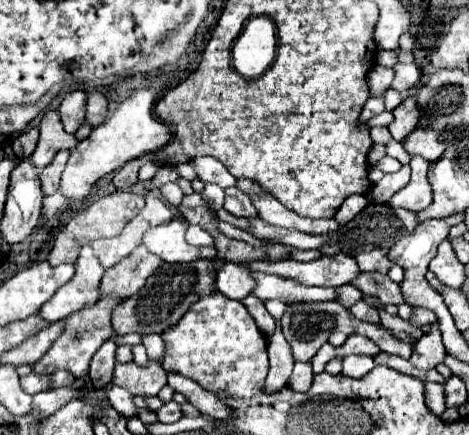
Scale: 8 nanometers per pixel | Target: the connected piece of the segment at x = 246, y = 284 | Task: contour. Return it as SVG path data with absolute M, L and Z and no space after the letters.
M211 259L217 271L217 289L229 297L229 299L237 299L241 301L243 297L247 297L251 293L251 289L255 287L255 281L251 279L251 271L245 269L243 265L231 263L231 261L221 261L221 259Z

